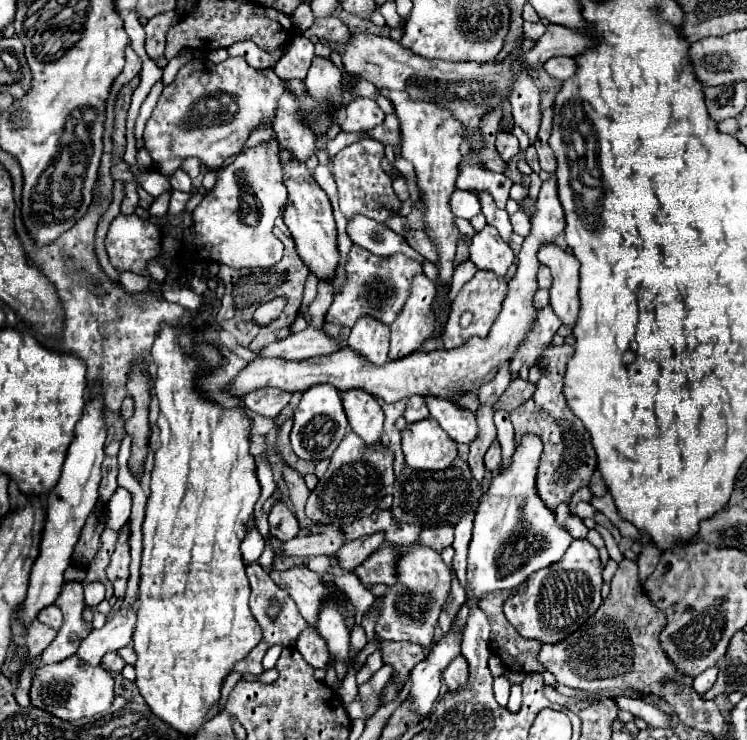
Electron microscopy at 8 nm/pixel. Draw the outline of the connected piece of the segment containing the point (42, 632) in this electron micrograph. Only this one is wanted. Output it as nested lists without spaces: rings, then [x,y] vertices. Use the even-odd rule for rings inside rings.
[[[19,618],[13,622],[13,642],[27,646],[31,652],[31,658],[39,656],[55,640],[55,636],[57,636],[57,630],[47,628],[39,620],[35,620],[31,624],[31,628],[27,628],[27,630],[23,630],[23,624],[19,624]]]

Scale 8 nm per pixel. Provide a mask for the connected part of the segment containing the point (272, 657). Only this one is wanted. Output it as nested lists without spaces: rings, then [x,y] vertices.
[[[275,645],[269,648],[262,660],[264,671],[275,667],[283,648],[285,647],[281,645]]]

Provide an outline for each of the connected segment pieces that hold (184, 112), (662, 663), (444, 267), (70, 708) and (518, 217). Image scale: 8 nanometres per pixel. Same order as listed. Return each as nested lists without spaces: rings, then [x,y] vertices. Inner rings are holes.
[[[227,58],[221,64],[213,64],[209,60],[189,60],[175,76],[175,80],[163,88],[157,106],[147,120],[145,126],[145,148],[153,158],[153,168],[163,176],[173,176],[175,170],[181,168],[185,158],[199,158],[209,170],[219,170],[223,162],[239,152],[245,144],[249,132],[261,122],[269,120],[275,114],[279,94],[291,92],[289,86],[275,76],[273,70],[257,70],[251,68],[245,58]]]
[[[623,560],[611,580],[609,598],[587,620],[587,624],[583,624],[583,628],[579,628],[559,644],[545,644],[539,650],[537,660],[547,672],[555,676],[559,684],[565,684],[569,688],[579,688],[585,692],[595,692],[595,690],[647,692],[653,684],[665,684],[671,680],[679,680],[679,676],[683,676],[681,670],[677,670],[677,666],[669,660],[669,656],[659,644],[659,634],[663,632],[665,624],[667,624],[667,618],[663,616],[663,612],[659,612],[659,608],[655,608],[651,600],[647,600],[645,592],[639,586],[637,564],[633,560]]]
[[[389,92],[389,100],[395,108],[395,116],[399,118],[401,128],[401,150],[399,154],[415,166],[417,184],[423,192],[425,204],[425,224],[427,236],[433,240],[439,252],[439,280],[449,282],[453,276],[453,258],[455,258],[455,242],[459,238],[459,230],[453,226],[453,214],[449,208],[449,196],[455,190],[457,166],[461,162],[459,146],[463,144],[465,126],[453,118],[447,108],[441,108],[437,102],[411,100],[407,92]]]
[[[75,654],[65,658],[63,662],[41,666],[33,674],[29,698],[35,708],[41,708],[49,712],[51,716],[57,716],[65,722],[73,722],[85,716],[95,716],[99,712],[105,712],[111,708],[115,692],[113,692],[113,678],[109,672],[105,672],[101,666],[89,666],[81,662]]]
[[[523,210],[515,212],[513,216],[509,216],[509,220],[511,220],[511,226],[513,226],[513,232],[515,232],[515,234],[519,234],[519,236],[523,236],[523,238],[529,234],[531,222],[529,222],[527,214],[523,214]]]

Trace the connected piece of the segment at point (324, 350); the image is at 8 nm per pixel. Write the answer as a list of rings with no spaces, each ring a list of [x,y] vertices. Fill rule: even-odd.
[[[305,328],[299,334],[289,334],[285,340],[271,342],[259,350],[261,358],[281,358],[281,360],[307,360],[311,356],[331,354],[339,350],[337,340],[329,338],[319,328]]]

